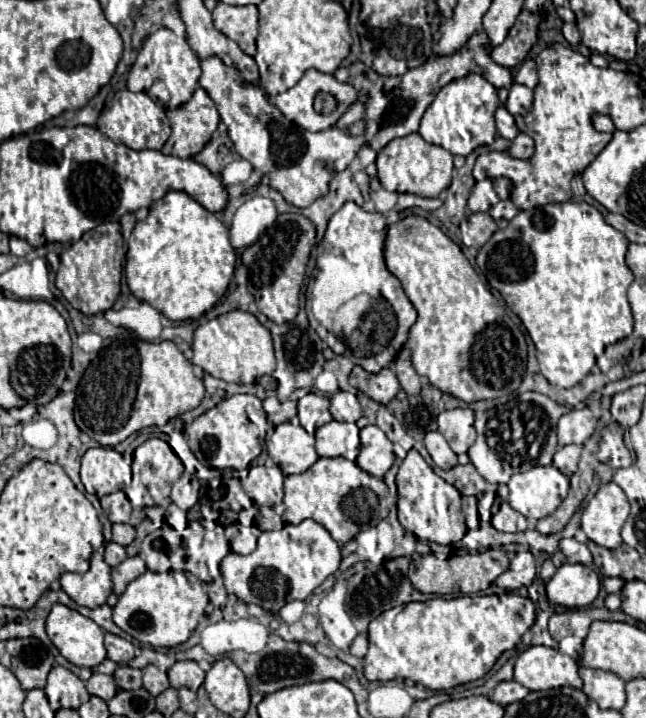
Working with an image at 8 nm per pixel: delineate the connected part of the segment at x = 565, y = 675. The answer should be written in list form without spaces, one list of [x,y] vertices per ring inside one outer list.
[[[530,646],[516,658],[514,680],[528,690],[550,690],[562,686],[582,688],[578,662],[546,646]]]

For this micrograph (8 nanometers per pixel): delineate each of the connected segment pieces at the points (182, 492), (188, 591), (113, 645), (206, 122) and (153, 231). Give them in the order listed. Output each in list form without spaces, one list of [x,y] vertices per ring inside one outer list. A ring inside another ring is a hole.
[[[186,470],[186,472],[182,474],[182,478],[172,486],[170,498],[172,498],[172,502],[174,502],[178,508],[190,510],[190,508],[198,502],[198,488],[200,488],[198,478],[194,476],[192,470]]]
[[[144,572],[114,606],[114,622],[142,644],[154,648],[174,648],[190,638],[198,622],[204,618],[208,606],[208,594],[202,590],[202,582],[190,572]]]
[[[106,632],[106,636],[104,636],[104,646],[106,646],[108,658],[116,664],[126,664],[136,656],[136,648],[132,642],[128,642],[116,634],[110,634],[110,632]]]
[[[200,86],[186,104],[168,110],[166,116],[170,120],[172,134],[161,152],[178,158],[192,158],[198,154],[220,122],[216,104]]]
[[[168,192],[162,200],[150,206],[150,212],[144,220],[138,220],[130,238],[128,238],[128,254],[126,254],[126,284],[130,292],[148,302],[160,314],[164,314],[172,322],[196,320],[204,312],[216,306],[216,302],[228,290],[228,284],[234,274],[236,252],[228,240],[228,228],[214,218],[204,206],[200,206],[186,192]]]

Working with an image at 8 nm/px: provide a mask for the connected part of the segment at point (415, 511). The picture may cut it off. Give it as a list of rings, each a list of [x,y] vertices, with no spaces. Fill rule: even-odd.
[[[410,450],[404,458],[398,474],[398,520],[406,532],[416,535],[420,540],[430,540],[436,544],[454,544],[466,534],[466,524],[462,516],[462,496],[460,492],[444,482],[434,470],[426,464],[426,460],[416,452]]]

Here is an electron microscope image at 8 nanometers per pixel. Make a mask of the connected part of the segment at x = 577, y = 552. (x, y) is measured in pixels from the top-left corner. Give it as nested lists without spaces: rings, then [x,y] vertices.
[[[574,538],[560,540],[560,550],[568,558],[570,564],[574,564],[574,562],[584,564],[584,566],[590,566],[592,564],[592,554],[590,554],[588,546],[582,544],[582,542],[578,542],[578,540],[574,540]]]

